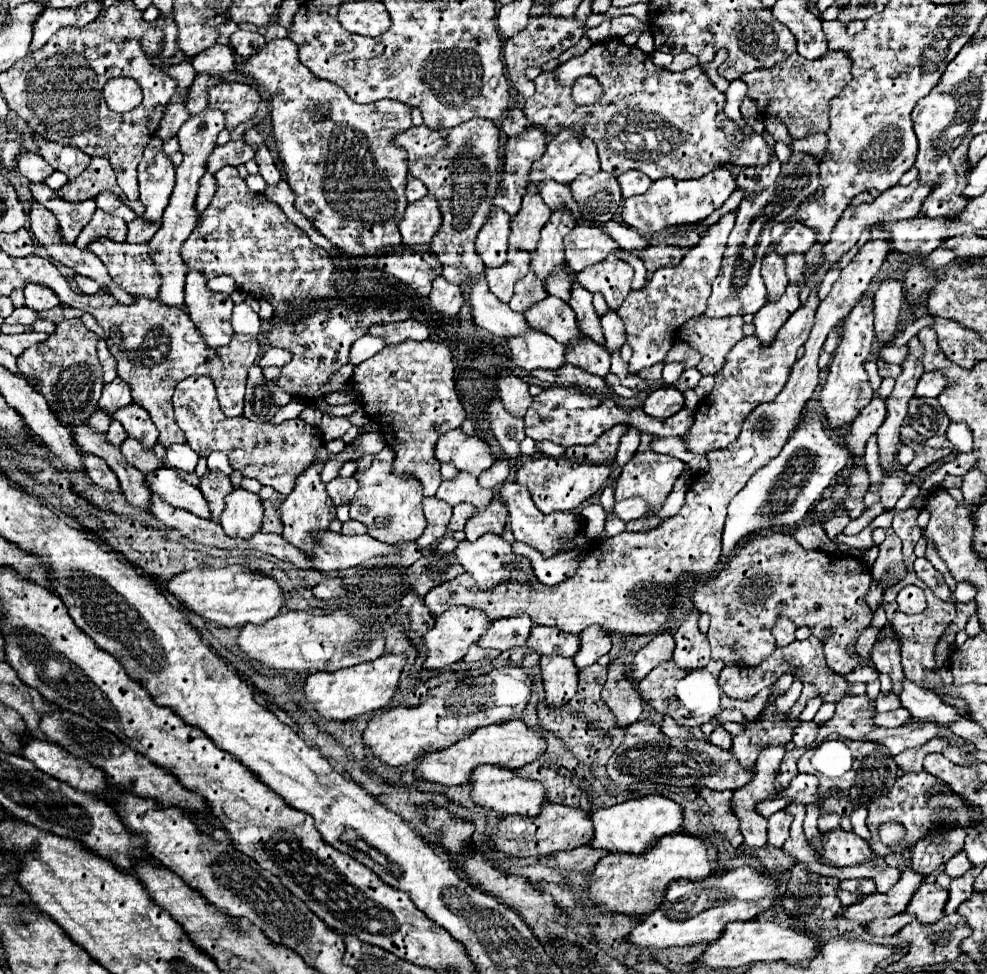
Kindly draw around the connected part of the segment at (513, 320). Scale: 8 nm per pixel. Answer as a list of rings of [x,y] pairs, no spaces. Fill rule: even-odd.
[[[476,276],[474,282],[470,280],[470,284],[472,284],[470,288],[472,316],[480,328],[492,332],[494,336],[502,336],[502,338],[522,336],[528,330],[532,330],[524,314],[510,310],[508,304],[496,300],[496,296],[488,292],[486,280],[482,276]]]

